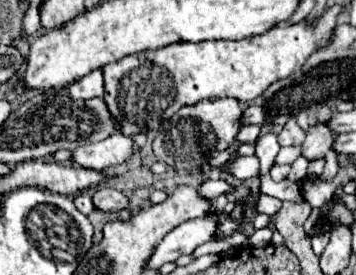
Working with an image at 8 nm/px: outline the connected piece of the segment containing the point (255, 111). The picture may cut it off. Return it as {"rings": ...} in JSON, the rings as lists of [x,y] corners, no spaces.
{"rings":[[[248,106],[248,110],[242,114],[242,124],[258,124],[258,126],[262,126],[264,124],[264,108],[260,108],[260,106]]]}

